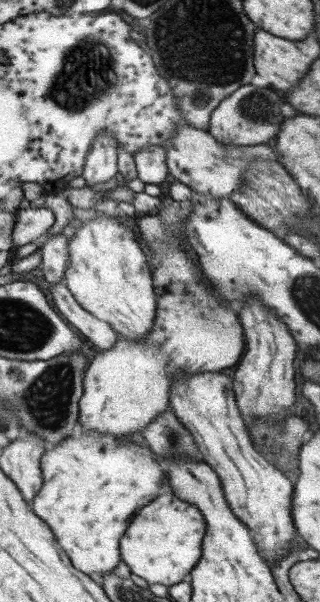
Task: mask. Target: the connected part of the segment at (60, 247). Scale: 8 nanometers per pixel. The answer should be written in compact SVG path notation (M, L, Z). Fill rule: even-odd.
M51 234L42 244L38 246L40 255L41 275L47 282L63 282L63 272L67 263L68 239L62 234Z

